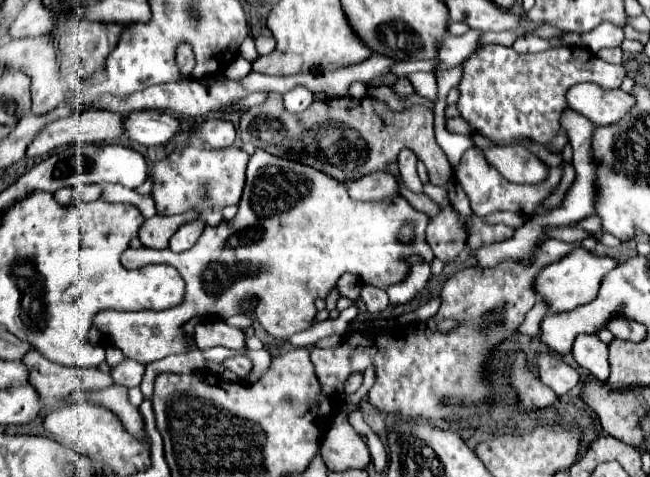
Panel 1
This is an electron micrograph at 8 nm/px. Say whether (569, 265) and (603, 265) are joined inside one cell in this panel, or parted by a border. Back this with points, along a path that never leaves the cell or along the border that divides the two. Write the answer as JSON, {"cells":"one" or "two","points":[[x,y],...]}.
{"cells":"one","points":[[584,275]]}

